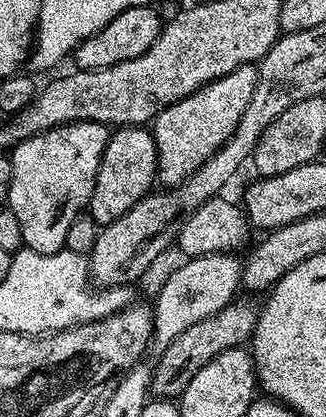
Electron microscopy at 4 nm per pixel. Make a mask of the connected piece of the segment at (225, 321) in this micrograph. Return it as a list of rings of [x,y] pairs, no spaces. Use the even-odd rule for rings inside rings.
[[[235,298],[216,315],[196,322],[196,326],[188,326],[180,338],[170,343],[168,350],[160,353],[158,365],[153,365],[150,374],[150,390],[155,397],[181,397],[182,392],[188,390],[188,382],[192,382],[192,378],[196,378],[196,374],[200,374],[200,370],[204,370],[204,366],[216,358],[216,354],[229,348],[241,348],[253,337],[260,308],[257,303],[254,305],[252,301],[242,299]]]

